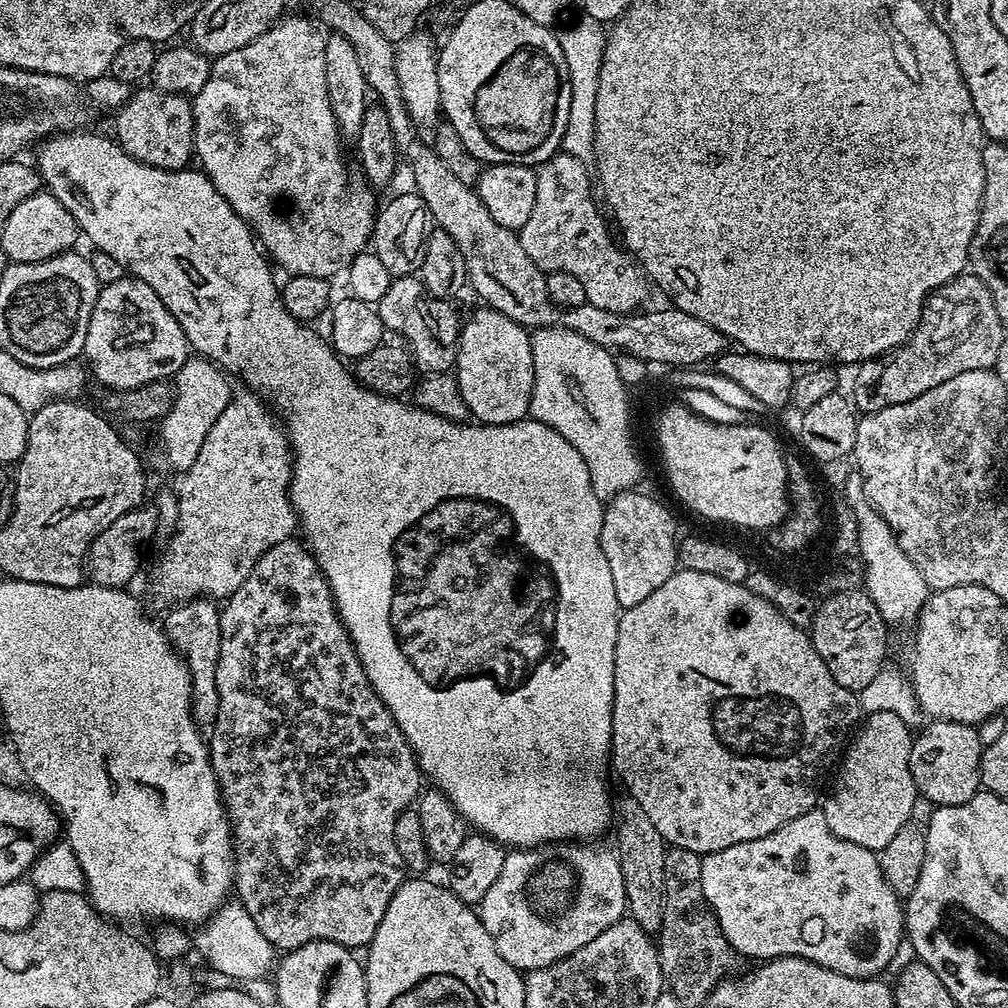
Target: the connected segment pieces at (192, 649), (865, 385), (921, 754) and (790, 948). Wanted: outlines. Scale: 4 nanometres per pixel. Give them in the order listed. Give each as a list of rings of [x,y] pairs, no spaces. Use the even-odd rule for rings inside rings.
[[[212,598],[186,600],[175,605],[176,608],[165,620],[162,627],[169,644],[180,653],[188,668],[192,683],[192,715],[197,725],[208,726],[218,714],[218,654],[220,653],[220,614],[217,601]]]
[[[971,272],[960,273],[929,296],[918,326],[905,344],[884,357],[863,361],[857,367],[853,404],[862,414],[880,412],[892,405],[912,401],[958,374],[991,369],[1005,342],[1006,329],[998,317],[990,290]]]
[[[933,719],[928,723],[932,724],[925,723],[919,729],[921,732],[913,739],[910,750],[910,774],[916,783],[916,791],[932,806],[966,802],[981,791],[982,747],[977,729],[971,724],[959,724],[953,720]]]
[[[822,810],[802,814],[774,830],[774,834],[766,834],[766,838],[709,852],[701,866],[705,902],[716,915],[722,934],[741,957],[761,956],[759,959],[767,962],[782,956],[797,956],[843,976],[876,978],[884,967],[891,965],[900,941],[905,939],[902,900],[890,890],[880,869],[879,855],[835,836],[828,829]]]

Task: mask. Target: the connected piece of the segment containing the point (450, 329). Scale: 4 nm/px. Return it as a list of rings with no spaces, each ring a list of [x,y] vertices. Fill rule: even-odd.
[[[415,275],[398,276],[393,279],[386,294],[382,295],[378,311],[389,333],[397,332],[401,341],[409,340],[404,342],[410,345],[415,363],[421,369],[424,367],[425,373],[448,372],[456,363],[462,327],[462,316],[456,313],[454,305],[452,300],[431,296]]]

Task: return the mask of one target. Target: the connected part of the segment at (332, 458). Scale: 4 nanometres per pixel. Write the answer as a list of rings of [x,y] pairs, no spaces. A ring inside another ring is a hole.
[[[76,131],[57,134],[39,145],[41,181],[73,215],[79,231],[85,237],[88,235],[93,249],[112,255],[135,279],[146,282],[146,286],[158,294],[160,301],[182,326],[189,345],[195,351],[197,348],[203,359],[212,361],[217,368],[233,377],[240,376],[245,389],[258,390],[277,413],[280,411],[284,415],[282,427],[294,457],[290,497],[292,507],[296,509],[299,531],[304,531],[303,543],[328,579],[336,610],[348,629],[348,637],[356,647],[368,681],[407,738],[416,761],[420,763],[421,773],[427,779],[429,776],[436,780],[435,787],[448,797],[477,833],[489,836],[497,844],[512,850],[535,848],[549,842],[592,842],[599,832],[607,828],[609,831],[614,820],[614,800],[608,797],[604,767],[609,767],[612,750],[618,605],[614,598],[614,578],[610,578],[610,566],[606,566],[606,554],[602,554],[600,545],[605,505],[594,494],[582,454],[578,454],[578,450],[574,450],[562,434],[531,418],[519,420],[516,424],[447,420],[403,399],[371,392],[349,369],[348,372],[344,369],[345,361],[336,355],[335,348],[325,337],[323,340],[312,329],[315,327],[296,320],[281,306],[278,280],[276,284],[268,269],[269,261],[258,247],[252,229],[233,210],[230,202],[218,194],[203,171],[167,172],[149,164],[139,164],[133,156],[124,152],[115,139],[107,140],[104,136]]]

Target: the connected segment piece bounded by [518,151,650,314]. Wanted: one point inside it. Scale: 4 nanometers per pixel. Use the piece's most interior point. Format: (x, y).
(566, 233)

